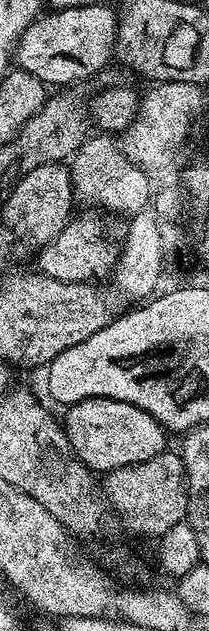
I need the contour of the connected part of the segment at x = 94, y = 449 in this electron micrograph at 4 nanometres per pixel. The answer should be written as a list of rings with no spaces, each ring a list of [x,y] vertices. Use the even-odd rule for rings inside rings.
[[[105,396],[104,398],[88,398],[65,409],[64,435],[69,451],[82,459],[81,463],[91,473],[105,474],[120,466],[148,462],[161,452],[167,451],[167,429],[152,414],[140,410],[140,406],[120,402]]]

